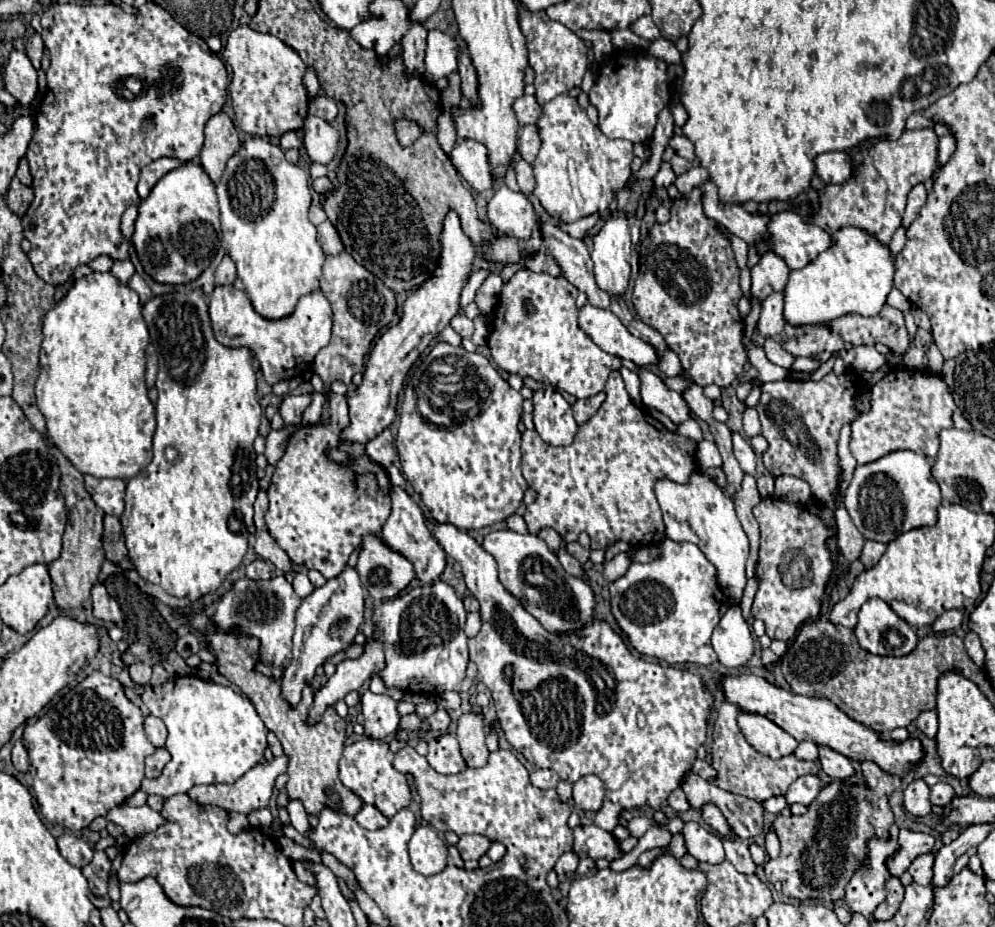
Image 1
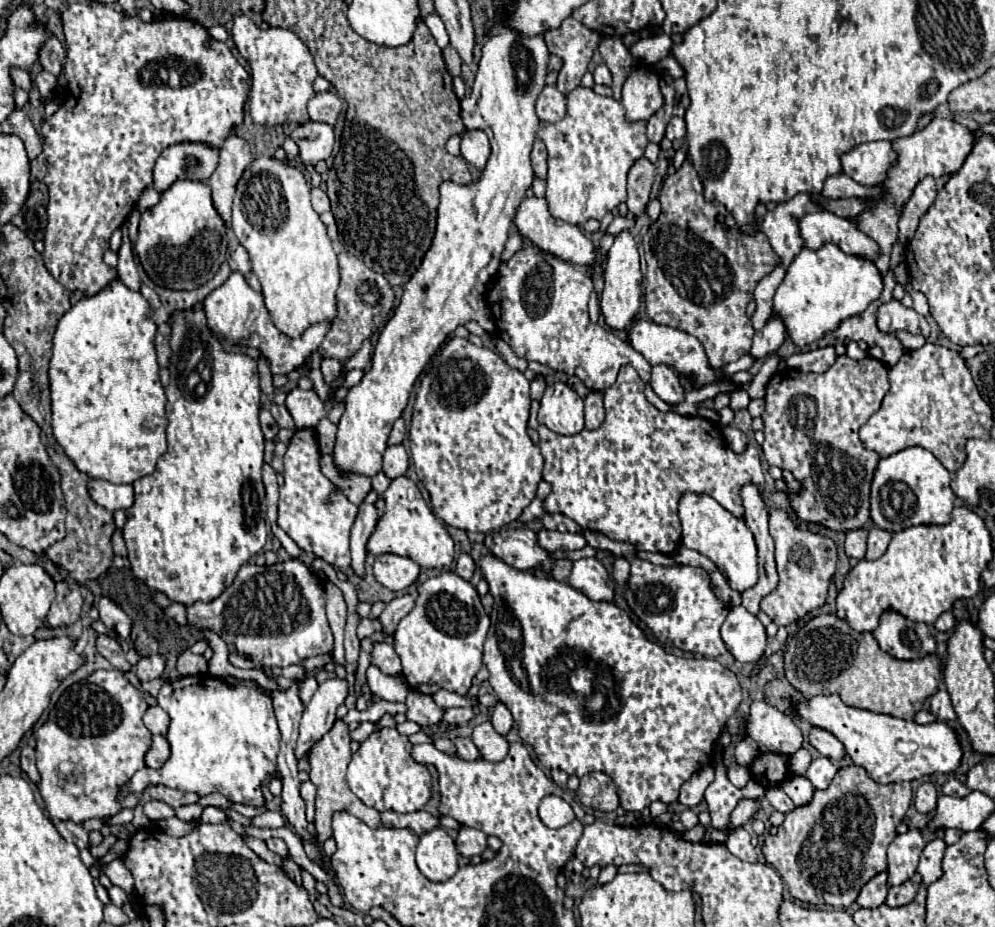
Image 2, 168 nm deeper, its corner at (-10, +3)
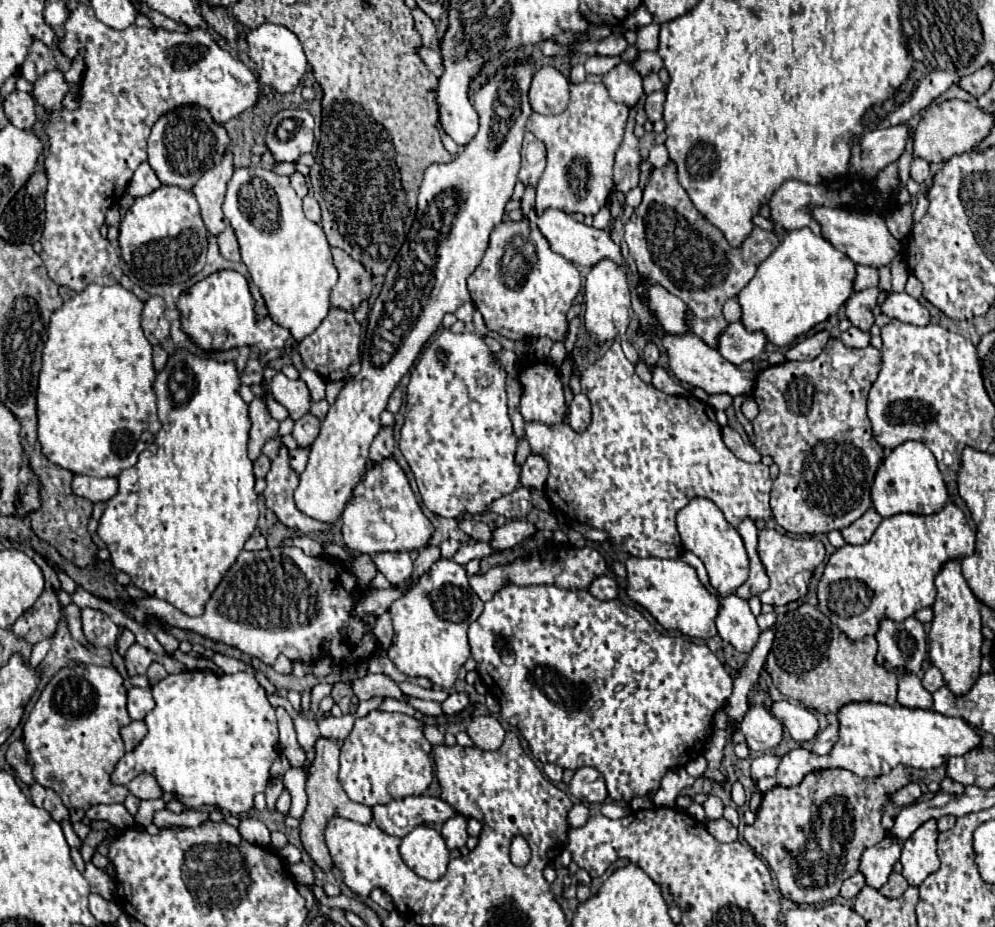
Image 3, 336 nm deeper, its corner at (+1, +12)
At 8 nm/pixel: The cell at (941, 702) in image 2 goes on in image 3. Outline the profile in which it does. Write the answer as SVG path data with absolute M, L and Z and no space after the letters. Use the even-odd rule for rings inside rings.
M931 666L925 676L923 676L923 686L929 690L929 692L935 692L937 688L941 688L945 684L943 676L941 676L941 670L937 666Z

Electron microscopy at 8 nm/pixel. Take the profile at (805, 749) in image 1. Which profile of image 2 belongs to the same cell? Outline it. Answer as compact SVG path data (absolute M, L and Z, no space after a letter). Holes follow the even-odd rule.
M798 749L798 753L794 753L792 757L790 757L790 773L792 775L804 775L806 773L806 769L808 769L808 765L810 765L810 761L812 761L812 757L810 757L810 753L808 753L808 749Z

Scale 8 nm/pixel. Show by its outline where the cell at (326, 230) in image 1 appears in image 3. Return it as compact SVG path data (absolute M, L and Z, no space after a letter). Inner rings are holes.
M305 196L303 198L303 212L309 220L313 222L321 222L321 210L319 210L319 202L313 198L313 196Z

